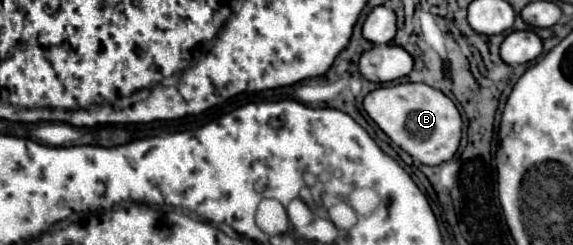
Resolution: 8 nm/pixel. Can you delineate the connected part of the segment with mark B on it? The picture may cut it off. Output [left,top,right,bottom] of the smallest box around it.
[364,83,462,165]

